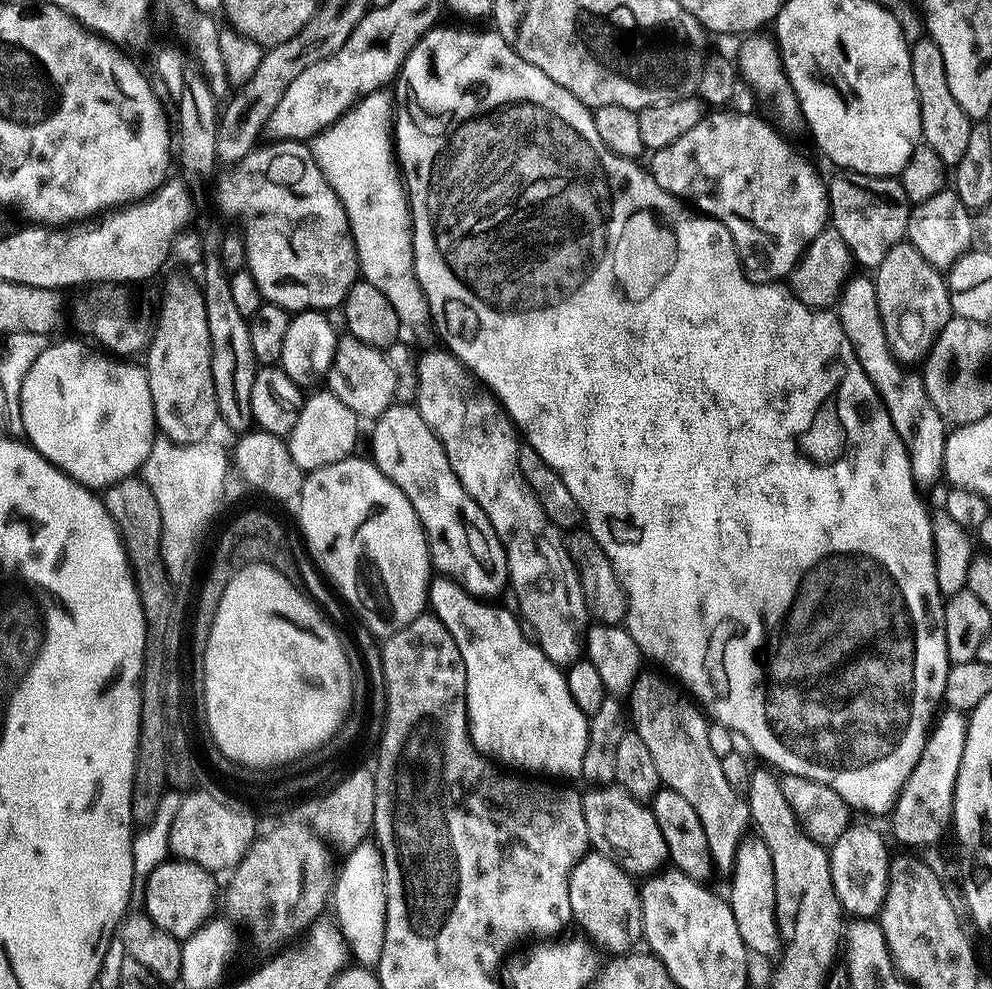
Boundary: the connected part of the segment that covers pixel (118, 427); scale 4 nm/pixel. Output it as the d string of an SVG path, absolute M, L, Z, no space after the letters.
M60 340L57 344L49 343L41 353L34 358L32 364L23 369L24 377L22 378L21 388L21 414L22 426L24 427L23 435L27 443L38 450L38 454L44 457L56 468L61 468L70 478L74 478L80 484L93 490L103 490L109 488L114 482L121 480L126 476L139 473L150 454L152 443L156 440L158 429L156 426L156 415L154 414L154 402L150 398L150 382L148 381L148 369L141 366L140 368L128 358L117 358L107 351L97 350L95 347L87 348L84 344L79 344L76 340Z

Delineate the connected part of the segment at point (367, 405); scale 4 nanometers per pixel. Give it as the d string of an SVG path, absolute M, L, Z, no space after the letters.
M344 334L337 339L332 365L326 377L327 391L334 393L358 418L375 421L396 399L394 394L394 370L387 355L381 349L370 346L358 338Z

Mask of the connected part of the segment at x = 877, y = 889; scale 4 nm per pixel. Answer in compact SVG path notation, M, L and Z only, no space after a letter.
M849 823L847 830L830 846L828 865L830 878L834 882L834 894L838 894L838 902L845 913L855 914L860 918L876 918L880 915L880 907L884 905L886 890L888 889L888 844L884 836L876 828L868 824Z

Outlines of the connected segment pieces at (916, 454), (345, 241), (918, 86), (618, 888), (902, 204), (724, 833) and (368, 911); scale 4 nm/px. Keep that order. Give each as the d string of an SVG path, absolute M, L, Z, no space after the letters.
M853 275L841 289L838 299L840 325L870 382L876 387L876 393L882 398L898 430L898 438L908 451L910 474L917 488L927 490L945 475L944 451L948 448L946 422L934 410L926 394L926 386L919 371L900 363L886 342L886 330L882 330L882 318L878 314L878 294L876 281L864 276Z
M275 139L267 143L261 143L246 158L231 165L232 173L222 177L216 188L216 204L244 219L246 268L254 274L254 282L258 282L258 290L267 303L282 306L289 314L339 309L360 271L346 210L322 170L318 170L307 143Z
M921 38L917 44L911 45L910 74L914 74L914 90L918 94L923 143L930 150L934 150L946 166L955 166L960 163L969 144L974 121L968 117L966 110L962 110L962 106L958 106L954 94L950 94L950 86L946 82L946 66L942 62L942 50L938 50L933 40Z
M585 852L574 866L570 874L570 910L573 921L584 930L583 935L605 953L627 953L635 945L632 943L641 939L642 908L637 881L600 852Z
M840 170L835 173L837 176L827 181L828 190L828 214L831 227L838 230L842 239L846 242L852 253L852 259L857 265L868 268L864 270L875 270L880 265L882 258L890 254L895 244L905 239L908 230L908 214L910 201L899 179L891 176L867 176L861 172L849 172Z
M641 671L640 677L634 682L630 693L631 727L638 734L638 738L642 738L642 742L646 742L647 748L650 749L654 766L660 775L661 785L678 790L678 794L682 794L682 798L686 798L686 802L694 806L694 811L698 813L698 819L702 822L702 830L706 830L706 842L710 842L710 854L715 871L731 873L740 841L744 839L750 826L747 803L742 799L741 793L726 782L726 777L722 774L721 757L714 754L714 749L710 747L709 717L702 711L699 703L675 679L669 678L663 671L655 671Z
M375 842L359 844L347 852L343 860L344 865L341 868L339 865L335 873L330 897L331 907L336 907L334 919L351 959L357 965L375 969L386 942L386 874L380 846Z

